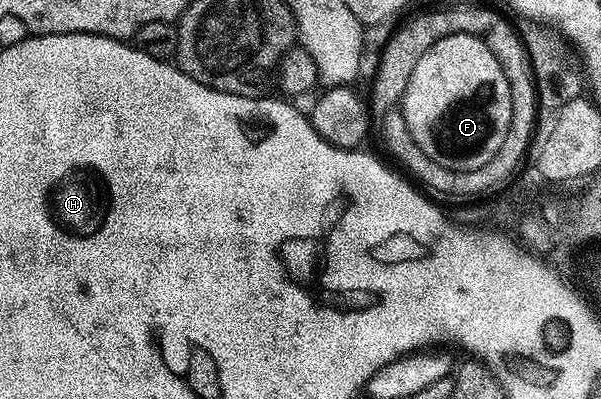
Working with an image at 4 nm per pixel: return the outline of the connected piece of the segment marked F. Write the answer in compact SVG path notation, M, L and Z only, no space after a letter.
M458 33L442 37L419 58L410 74L409 84L406 85L402 110L406 129L410 129L410 137L418 141L418 149L422 149L426 157L455 171L478 169L486 165L486 161L490 161L498 149L502 149L502 141L506 141L512 120L510 85L506 81L506 73L502 73L502 65L498 65L498 57L490 53L483 38Z

